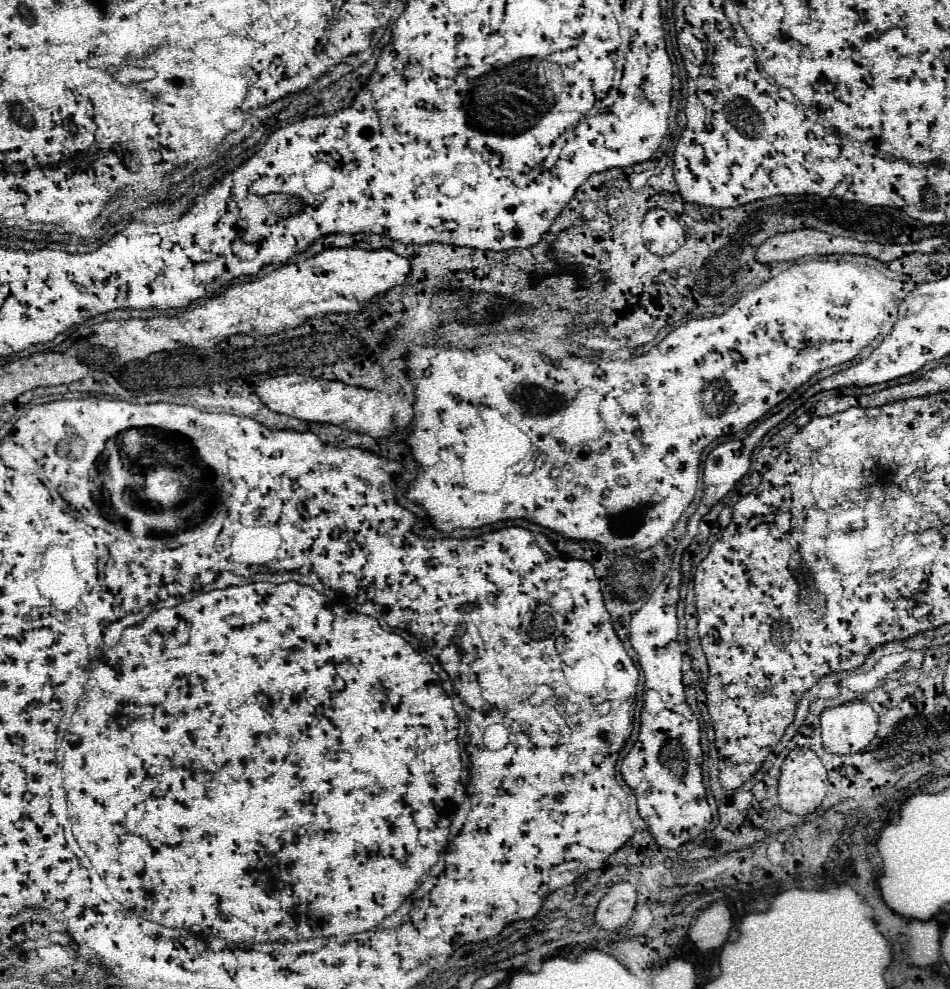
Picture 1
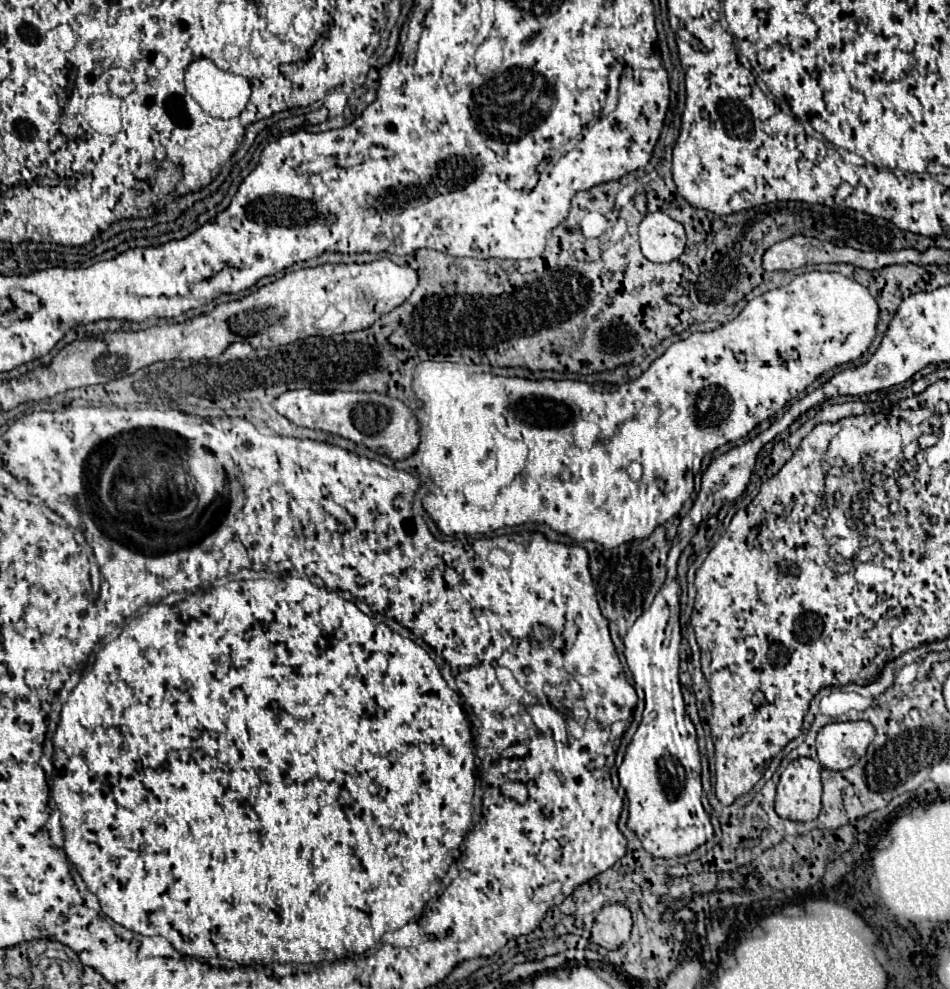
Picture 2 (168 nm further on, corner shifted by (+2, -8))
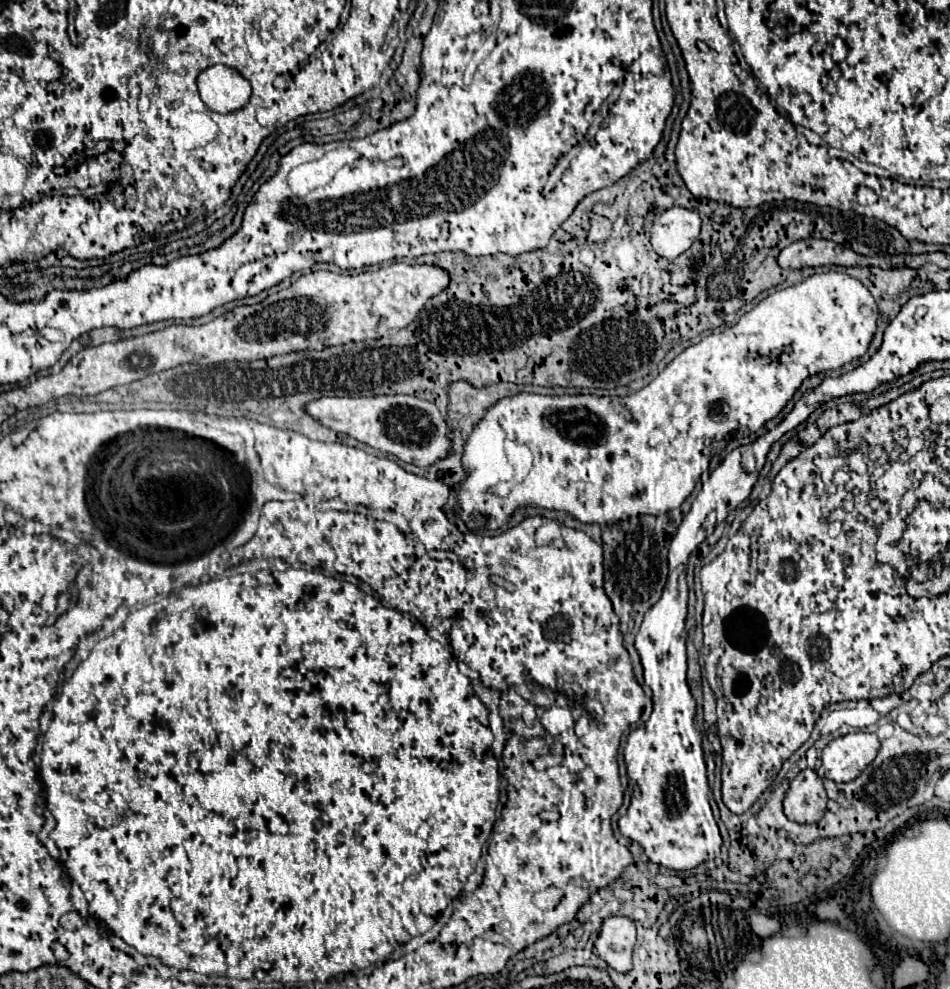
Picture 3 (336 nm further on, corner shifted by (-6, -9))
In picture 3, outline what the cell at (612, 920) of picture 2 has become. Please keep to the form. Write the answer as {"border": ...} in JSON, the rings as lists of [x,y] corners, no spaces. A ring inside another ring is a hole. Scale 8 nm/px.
{"border":[[[608,917],[602,923],[600,935],[594,943],[600,959],[618,973],[632,969],[632,947],[636,943],[636,927],[626,917]]]}

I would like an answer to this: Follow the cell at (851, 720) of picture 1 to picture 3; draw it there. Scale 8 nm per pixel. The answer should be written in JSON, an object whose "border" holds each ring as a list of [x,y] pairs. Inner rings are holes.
{"border":[[[848,733],[824,747],[822,767],[824,777],[836,783],[848,783],[856,779],[876,757],[880,741],[874,733]]]}

